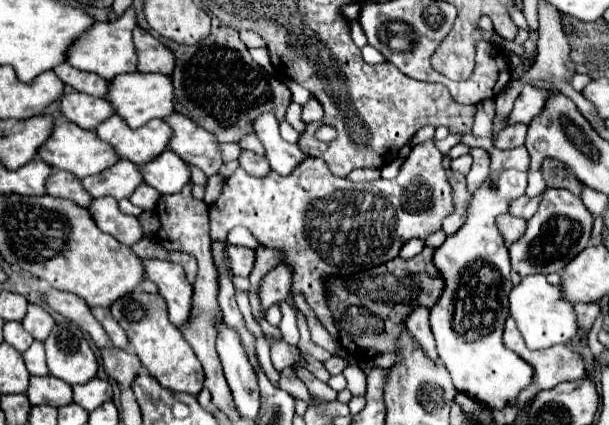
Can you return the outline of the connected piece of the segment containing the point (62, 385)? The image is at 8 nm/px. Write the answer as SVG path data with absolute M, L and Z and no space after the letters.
M32 376L26 394L32 406L48 404L60 408L72 402L72 386L56 376Z

